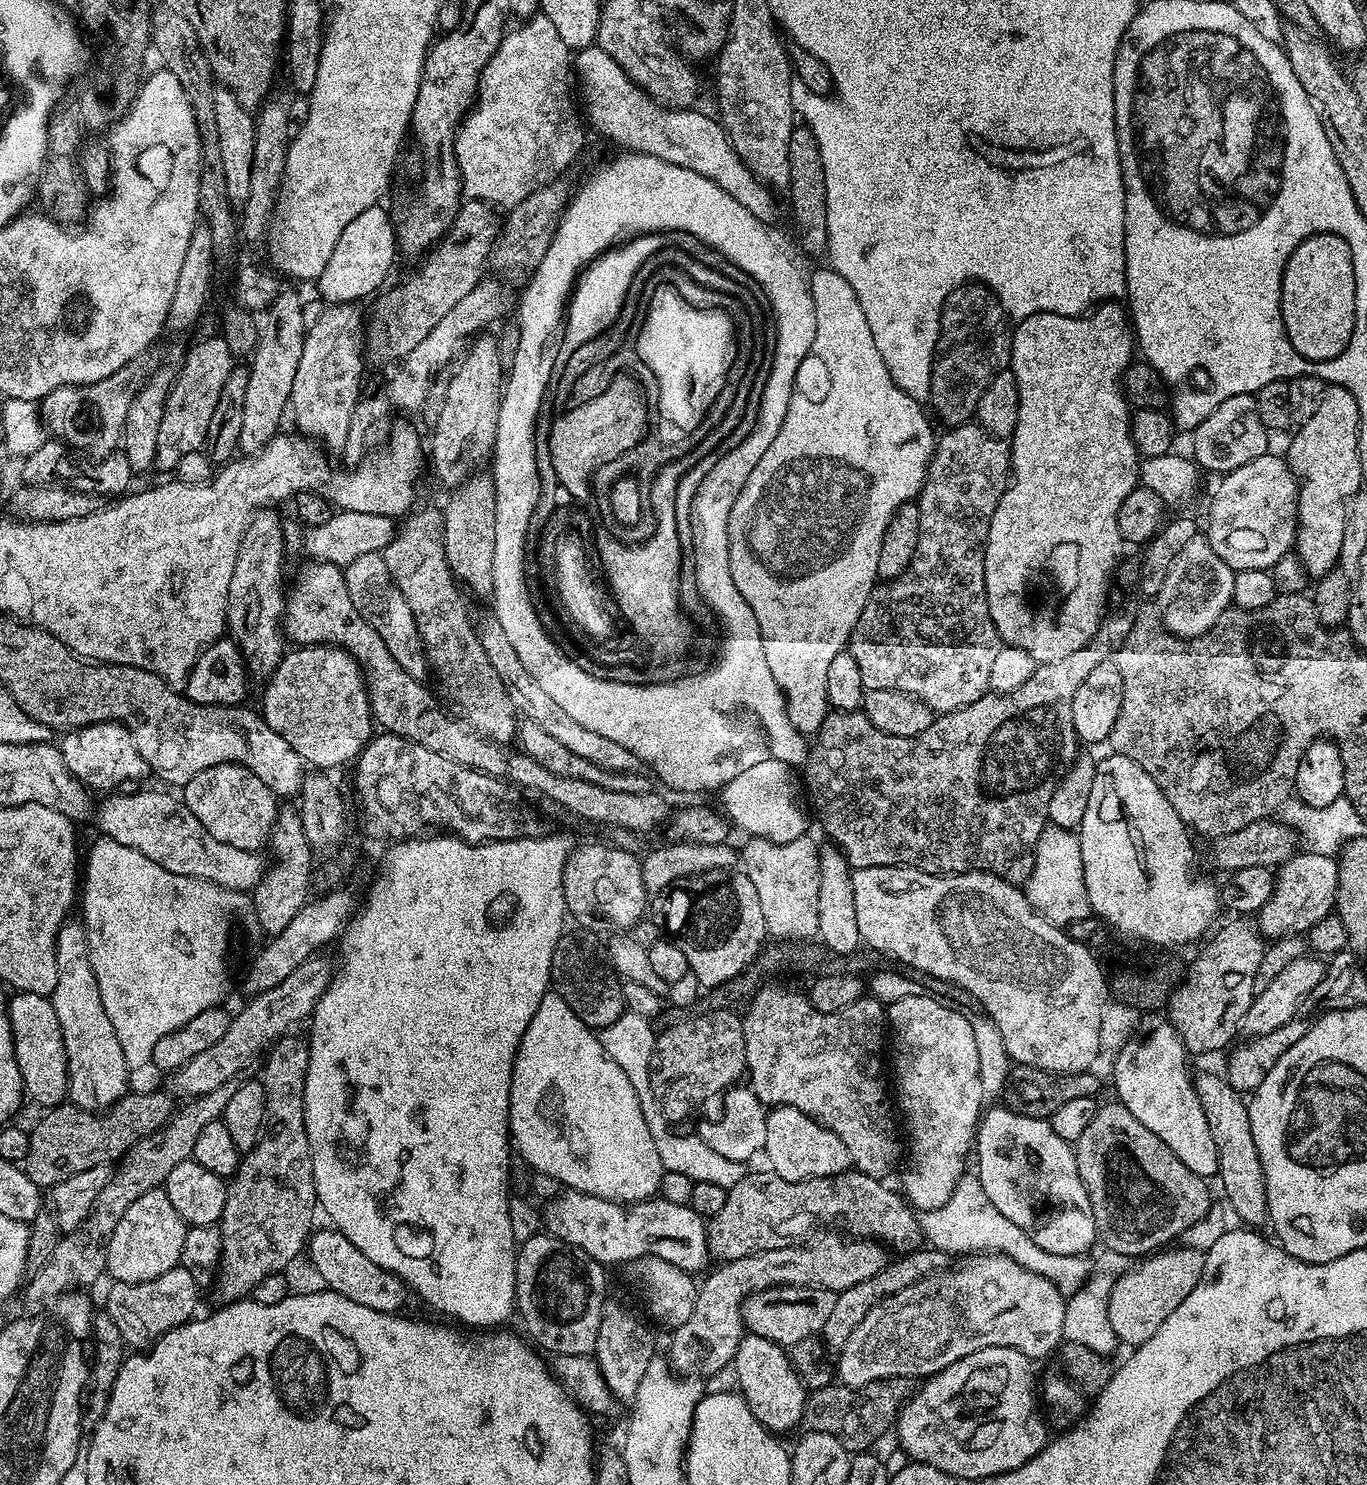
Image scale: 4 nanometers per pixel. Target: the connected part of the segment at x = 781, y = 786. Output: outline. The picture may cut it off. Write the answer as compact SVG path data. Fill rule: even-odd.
M777 760L750 766L750 770L738 774L738 778L719 789L718 796L724 803L723 815L735 827L737 824L740 828L748 828L749 837L771 838L776 844L784 844L793 841L796 836L805 835L806 796L797 773L795 776L792 772L795 772L793 765L780 764Z

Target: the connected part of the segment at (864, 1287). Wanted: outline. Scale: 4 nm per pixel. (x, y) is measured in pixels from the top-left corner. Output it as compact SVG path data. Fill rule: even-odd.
M933 1248L913 1250L897 1258L898 1260L893 1259L878 1274L874 1274L874 1277L858 1282L857 1286L848 1287L846 1290L837 1293L833 1313L826 1320L826 1326L822 1333L823 1341L830 1348L831 1346L834 1347L834 1350L843 1348L859 1322L862 1322L866 1314L879 1301L884 1300L887 1296L892 1296L898 1290L905 1289L906 1286L913 1285L914 1282L920 1281L923 1277L932 1275L936 1271L947 1269L950 1264L949 1253Z

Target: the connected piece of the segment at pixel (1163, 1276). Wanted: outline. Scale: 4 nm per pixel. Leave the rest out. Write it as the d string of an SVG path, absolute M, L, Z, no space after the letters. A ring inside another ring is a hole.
M1183 1246L1165 1247L1133 1263L1114 1282L1108 1299L1108 1318L1110 1326L1114 1326L1117 1341L1121 1345L1139 1346L1154 1338L1158 1326L1162 1326L1162 1322L1186 1302L1186 1294L1198 1286L1203 1265L1203 1252Z

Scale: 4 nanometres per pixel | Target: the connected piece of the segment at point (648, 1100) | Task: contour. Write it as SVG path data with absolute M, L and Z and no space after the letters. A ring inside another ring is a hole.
M627 1010L621 1011L620 1016L610 1022L610 1026L599 1029L598 1032L606 1054L610 1054L610 1058L614 1058L618 1066L622 1066L622 1074L630 1078L630 1086L634 1086L634 1094L638 1094L638 1106L642 1106L642 1118L646 1118L646 1127L654 1138L654 1146L658 1150L658 1158L662 1158L664 1171L684 1174L693 1184L714 1182L714 1186L733 1188L741 1178L748 1175L750 1168L747 1163L722 1158L722 1154L710 1150L710 1146L706 1146L706 1142L698 1134L679 1136L676 1132L668 1132L670 1122L662 1114L654 1098L654 1090L650 1090L650 1073L647 1072L648 1053L653 1049L655 1034L653 1021L642 1018L642 1014L634 1014Z

